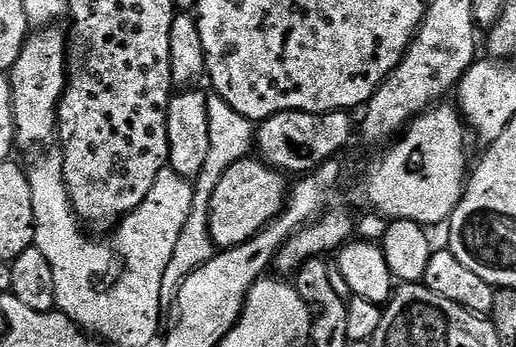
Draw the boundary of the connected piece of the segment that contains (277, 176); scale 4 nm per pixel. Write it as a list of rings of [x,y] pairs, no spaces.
[[[247,159],[232,163],[216,183],[210,204],[210,234],[219,250],[252,239],[265,225],[282,212],[288,196],[287,178],[261,159]]]

